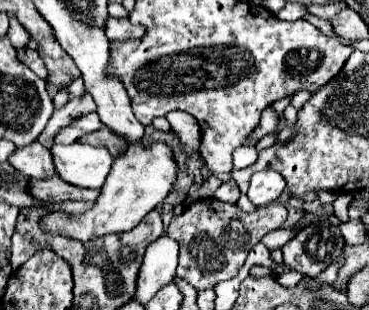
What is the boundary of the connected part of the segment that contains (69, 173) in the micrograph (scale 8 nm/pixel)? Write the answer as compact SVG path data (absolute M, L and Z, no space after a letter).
M78 141L72 145L54 145L52 155L58 175L76 187L100 189L114 163L114 157L106 147Z

